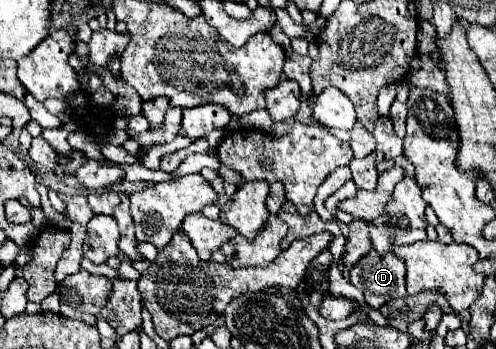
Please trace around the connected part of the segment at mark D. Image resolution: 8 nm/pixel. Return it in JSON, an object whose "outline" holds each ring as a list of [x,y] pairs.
{"outline":[[[374,249],[350,269],[350,283],[364,293],[366,303],[374,309],[392,299],[406,297],[404,277],[406,267],[402,259],[394,253],[378,255]]]}

